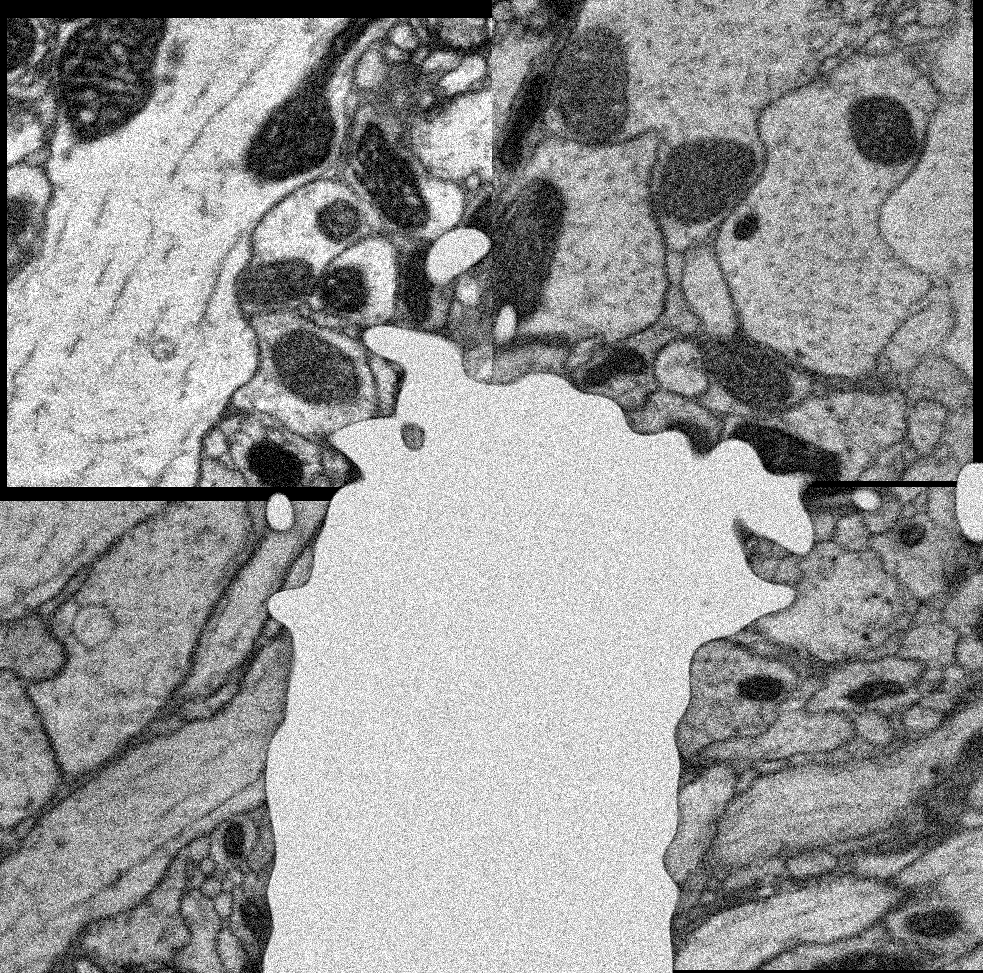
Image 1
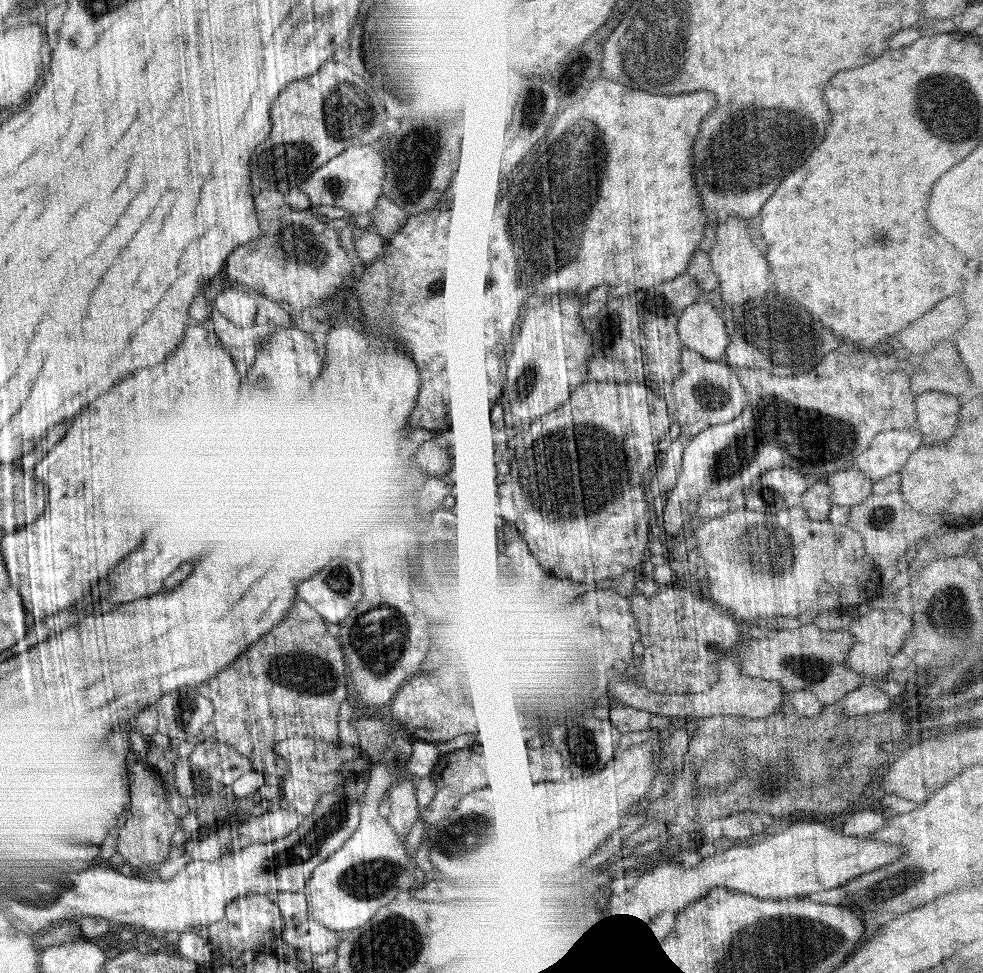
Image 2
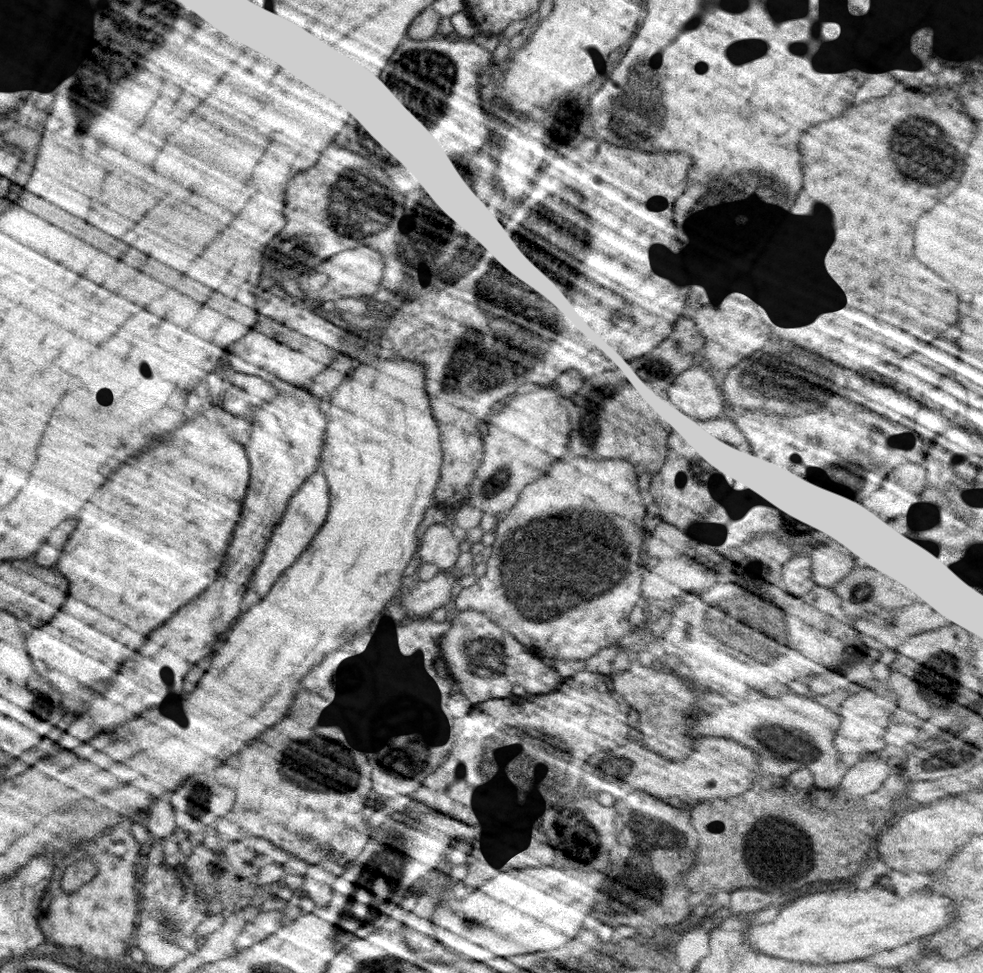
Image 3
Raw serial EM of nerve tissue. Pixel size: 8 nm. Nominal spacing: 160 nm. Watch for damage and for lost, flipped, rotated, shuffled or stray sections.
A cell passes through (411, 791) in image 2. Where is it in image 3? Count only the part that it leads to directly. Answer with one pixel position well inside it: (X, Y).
(418, 928)

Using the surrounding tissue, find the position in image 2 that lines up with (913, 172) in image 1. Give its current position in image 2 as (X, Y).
(976, 158)

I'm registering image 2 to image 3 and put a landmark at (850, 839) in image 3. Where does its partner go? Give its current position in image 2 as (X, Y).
(840, 769)

